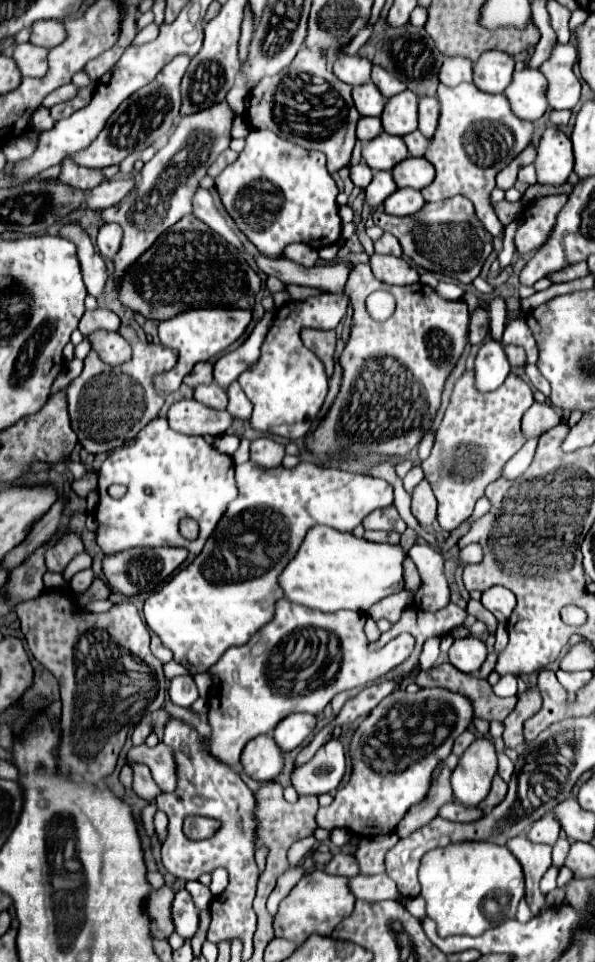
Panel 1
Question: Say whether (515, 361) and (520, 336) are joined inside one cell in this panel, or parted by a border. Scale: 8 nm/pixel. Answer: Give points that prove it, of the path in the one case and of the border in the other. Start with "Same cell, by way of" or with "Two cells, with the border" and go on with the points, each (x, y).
Two cells, with the border (504, 345), (515, 345), (524, 348), (527, 364)

